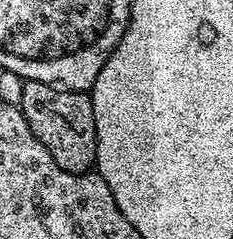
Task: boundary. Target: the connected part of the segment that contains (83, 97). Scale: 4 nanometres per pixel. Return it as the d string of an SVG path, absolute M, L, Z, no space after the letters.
M25 81L22 86L19 108L35 139L39 139L39 143L51 151L51 159L55 159L63 171L90 172L97 164L97 132L92 96L88 92L76 93L38 81Z

